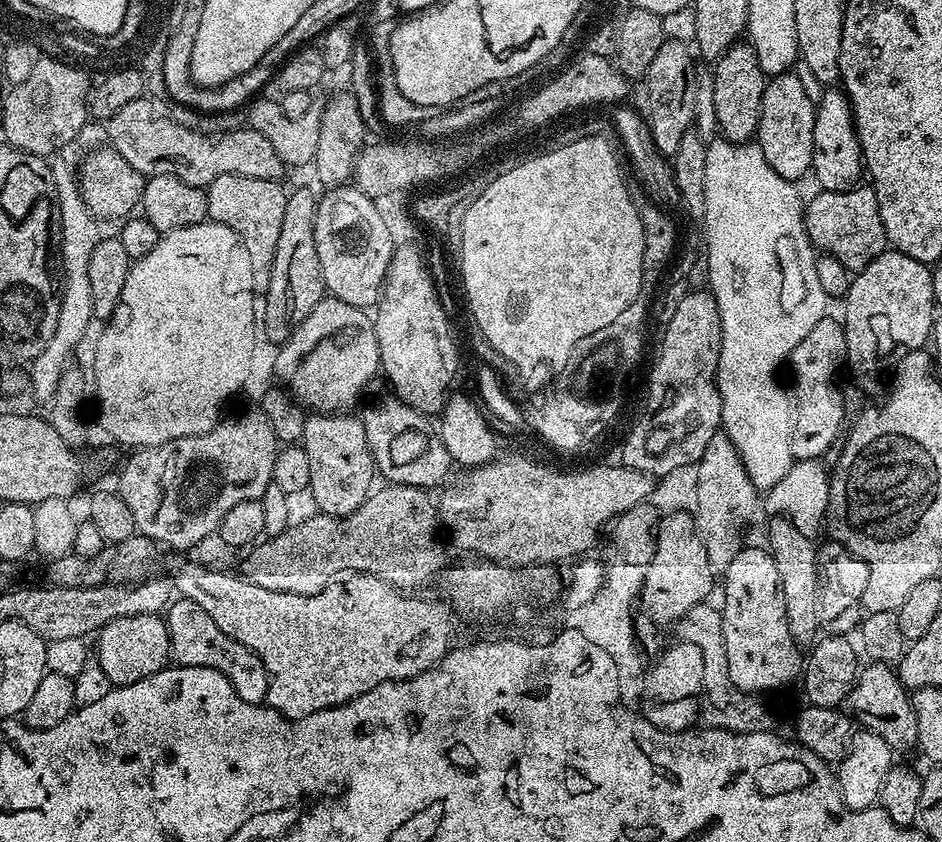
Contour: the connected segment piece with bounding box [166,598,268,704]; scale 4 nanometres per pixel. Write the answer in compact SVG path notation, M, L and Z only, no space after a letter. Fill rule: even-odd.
M183 598L173 599L166 609L168 626L168 651L171 659L181 668L186 666L202 666L213 668L222 673L232 683L238 698L242 702L264 704L268 699L268 672L262 662L242 642L234 642L222 630L198 602L190 602Z

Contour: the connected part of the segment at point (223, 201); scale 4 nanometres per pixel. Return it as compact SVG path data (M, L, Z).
M234 173L222 174L214 178L206 187L208 193L208 219L222 226L230 226L238 238L242 238L242 246L246 246L246 254L250 254L250 270L252 271L253 289L263 290L270 282L270 270L274 262L274 250L278 246L278 233L282 230L282 214L286 210L286 188L283 183L262 178L236 176Z

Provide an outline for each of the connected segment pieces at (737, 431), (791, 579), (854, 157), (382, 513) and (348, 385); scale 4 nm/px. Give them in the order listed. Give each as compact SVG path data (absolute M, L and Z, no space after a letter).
M715 138L707 141L706 170L705 170L705 214L702 221L704 227L704 240L708 243L706 253L709 256L710 270L709 282L707 287L710 289L712 297L718 302L718 314L720 315L720 357L718 358L718 370L716 371L716 389L720 395L720 423L723 435L728 436L738 450L742 462L746 466L746 474L750 474L750 482L758 490L773 488L778 482L782 482L782 477L786 475L786 470L794 463L792 459L792 413L793 405L790 403L790 396L787 391L780 389L780 380L776 375L780 372L780 367L785 367L786 361L791 357L794 346L818 326L829 315L828 304L830 298L826 294L823 286L825 281L820 278L820 272L816 269L817 249L812 247L812 239L808 236L808 231L804 225L805 205L800 204L800 192L793 181L782 178L782 174L774 174L770 170L770 162L762 158L762 150L754 142L742 144L731 144L729 140Z
M772 516L769 521L766 551L774 558L774 567L778 570L778 582L782 586L782 598L786 602L790 634L797 645L808 646L817 639L821 631L818 602L822 595L822 573L818 563L818 548L812 545L815 544L813 537L802 534L798 526L794 526L783 516Z
M828 90L824 97L815 101L814 150L812 151L812 172L819 187L826 192L844 192L857 187L856 180L862 176L862 153L856 137L856 123L852 117L852 106L843 91Z
M385 483L384 488L377 487L366 497L362 506L345 516L308 516L301 524L289 523L282 534L261 539L243 553L244 561L238 567L239 575L262 590L289 592L299 596L313 596L325 586L333 583L341 574L369 572L371 576L382 578L391 586L401 590L420 590L436 575L443 573L444 548L436 537L438 529L438 508L427 491L423 488L405 484Z
M328 294L306 314L306 318L296 327L290 346L280 346L276 351L276 376L281 385L291 392L305 409L316 414L344 414L356 404L360 395L365 395L364 387L381 371L380 351L373 317L350 302L342 302L337 296Z

